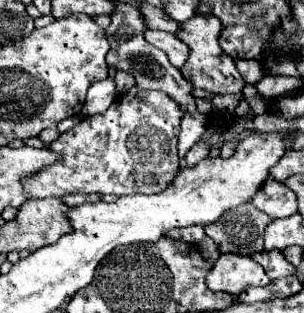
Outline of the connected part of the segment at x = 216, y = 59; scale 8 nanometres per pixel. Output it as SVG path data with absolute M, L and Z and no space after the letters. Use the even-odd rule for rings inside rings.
M193 16L181 24L181 30L175 36L181 42L185 42L191 50L185 66L181 68L181 74L193 84L193 88L203 88L211 94L237 94L243 90L245 82L237 72L235 60L221 50L219 32L221 32L221 24L217 18L211 16Z

